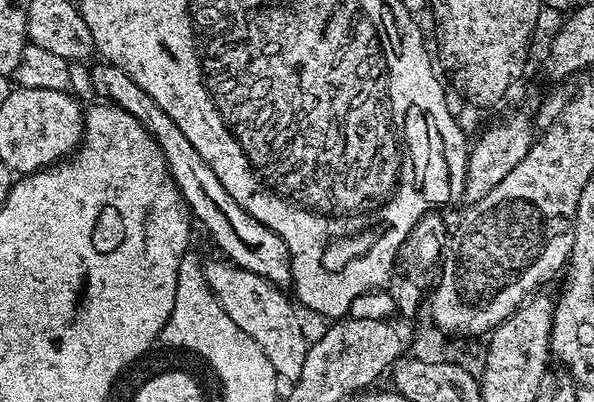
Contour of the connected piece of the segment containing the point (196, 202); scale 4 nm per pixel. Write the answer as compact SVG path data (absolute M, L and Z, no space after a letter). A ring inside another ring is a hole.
M107 61L91 64L90 81L94 81L94 89L101 100L133 115L154 136L164 154L168 172L188 206L191 218L208 230L209 237L220 246L220 251L224 254L221 256L227 262L235 263L237 267L277 286L289 286L292 280L292 260L282 237L275 235L266 225L254 221L254 217L250 217L250 213L246 213L246 209L242 209L242 205L238 205L238 201L234 201L234 197L230 197L230 193L222 189L222 181L218 181L214 169L210 169L210 165L202 161L198 149L194 149L194 145L186 141L186 133L182 133L182 129L178 129L178 125L174 125L170 117L166 117L166 113L152 100L150 93L146 93L146 89L142 89L142 85L138 85L138 81L130 77L130 73Z

